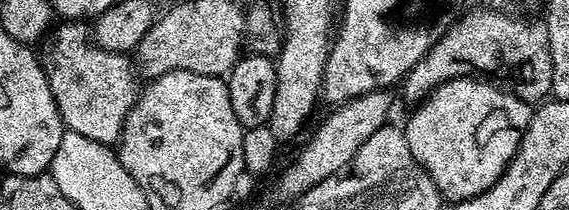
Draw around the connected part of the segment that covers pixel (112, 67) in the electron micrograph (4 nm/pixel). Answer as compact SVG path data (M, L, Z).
M68 20L60 25L46 37L47 49L41 52L41 63L64 129L85 134L93 142L114 145L137 95L132 57L99 47L89 35L86 23Z

